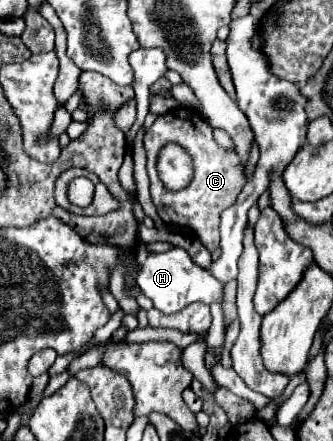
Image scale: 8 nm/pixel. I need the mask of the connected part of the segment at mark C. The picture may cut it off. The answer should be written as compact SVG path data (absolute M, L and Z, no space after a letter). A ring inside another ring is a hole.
M177 108L173 112L167 112L155 120L155 124L145 130L145 152L147 152L147 172L151 178L151 198L157 208L159 218L167 226L187 228L191 230L201 244L213 252L219 248L219 216L225 208L229 208L239 192L245 186L245 172L241 170L241 160L235 152L229 152L213 140L213 128L201 120L201 114L193 108ZM165 144L179 144L185 152L193 158L193 180L183 190L171 192L161 190L161 178L157 174L157 156L161 152L161 146Z

